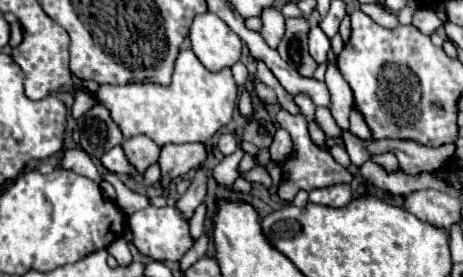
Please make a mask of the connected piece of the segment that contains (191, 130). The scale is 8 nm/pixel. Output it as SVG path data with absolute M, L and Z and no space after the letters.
M185 49L175 61L173 81L169 87L153 83L101 85L91 93L91 97L109 109L111 119L119 125L125 139L147 135L157 143L157 147L165 147L169 143L209 141L221 127L225 127L235 111L237 83L229 67L217 73L207 71L195 53Z

